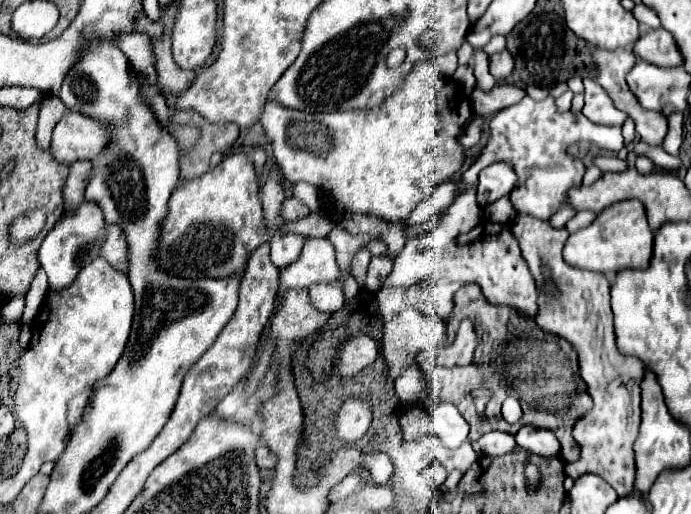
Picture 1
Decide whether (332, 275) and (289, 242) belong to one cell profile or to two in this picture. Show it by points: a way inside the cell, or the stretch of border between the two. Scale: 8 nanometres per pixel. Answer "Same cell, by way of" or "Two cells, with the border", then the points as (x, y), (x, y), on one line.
Two cells, with the border (280, 268), (291, 265), (296, 261), (307, 238)

